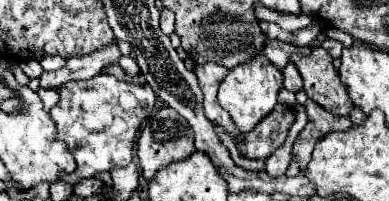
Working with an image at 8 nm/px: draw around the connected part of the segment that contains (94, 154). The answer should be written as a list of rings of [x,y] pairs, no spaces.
[[[97,74],[89,80],[67,82],[59,86],[59,102],[49,114],[57,124],[57,140],[67,144],[77,162],[77,170],[71,174],[62,172],[61,180],[77,184],[83,178],[91,178],[95,172],[127,166],[133,158],[137,130],[151,114],[153,106],[155,94],[149,90],[149,86],[135,86],[107,74]]]

